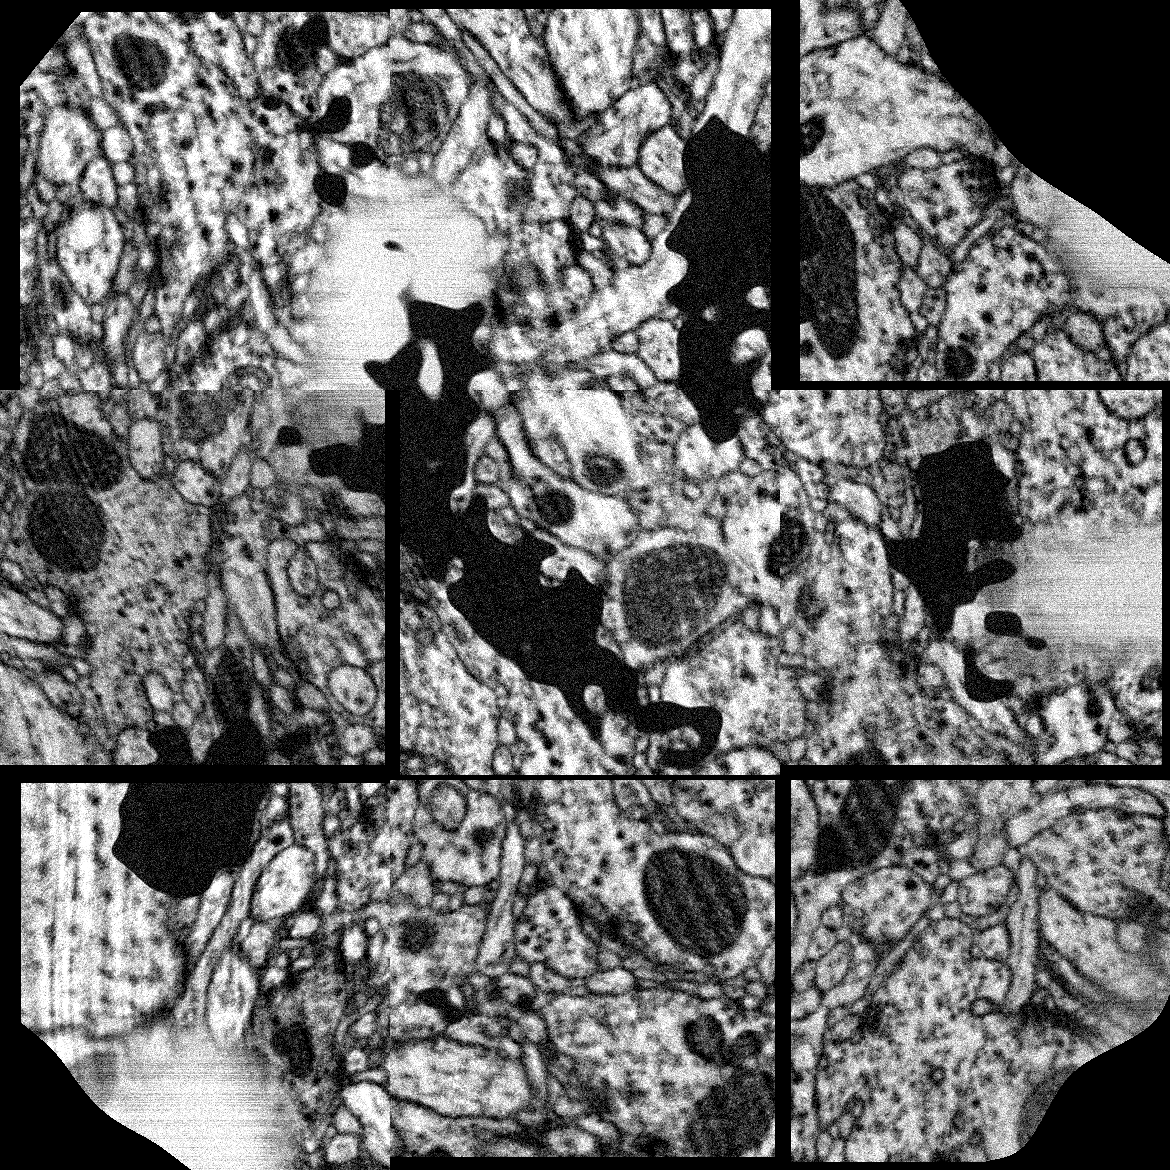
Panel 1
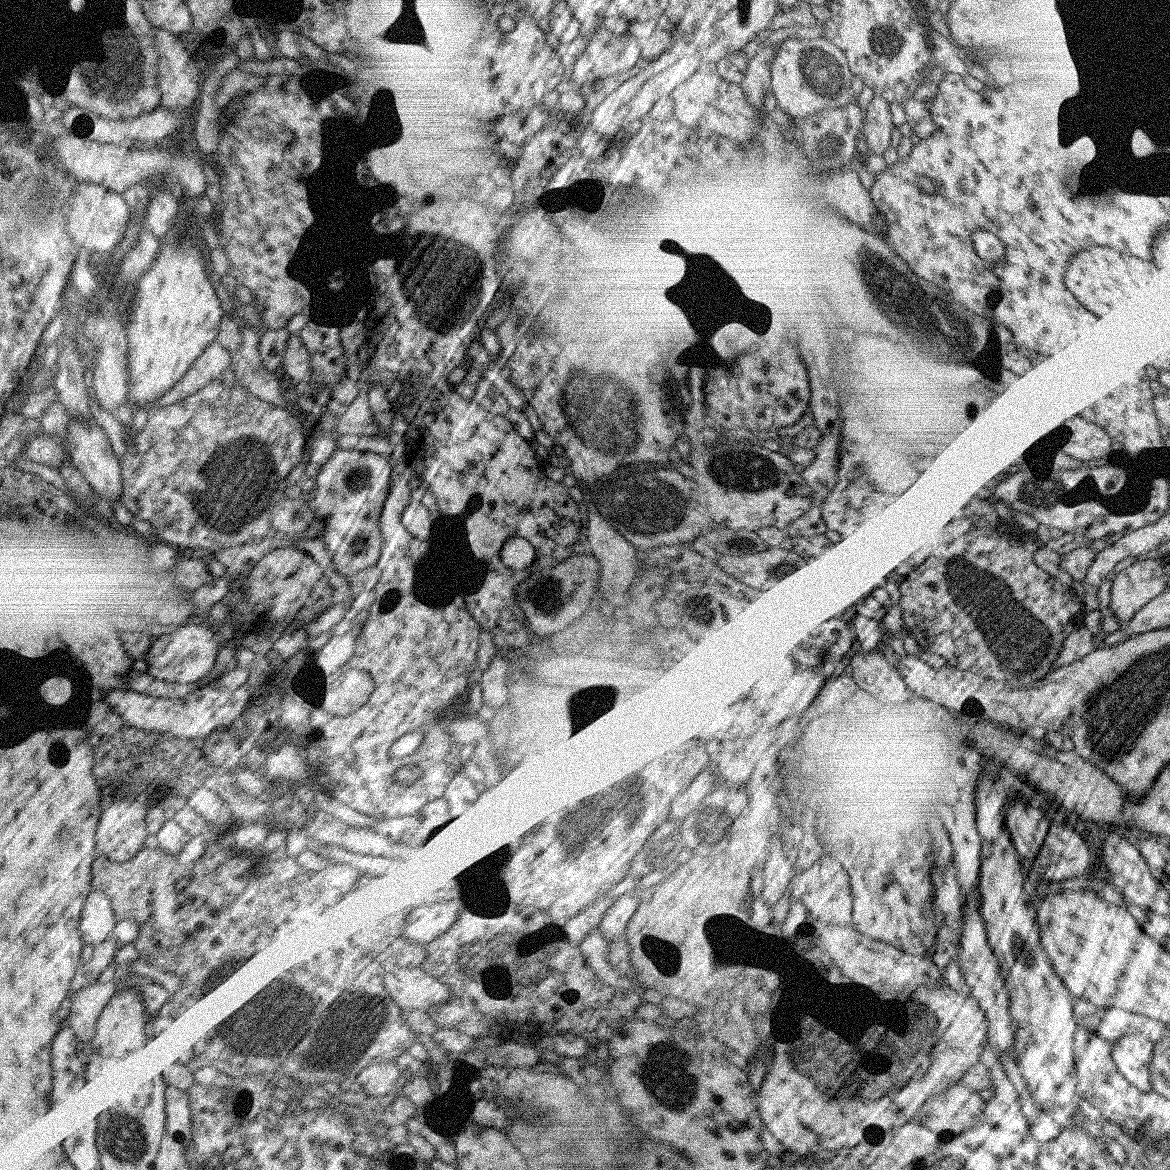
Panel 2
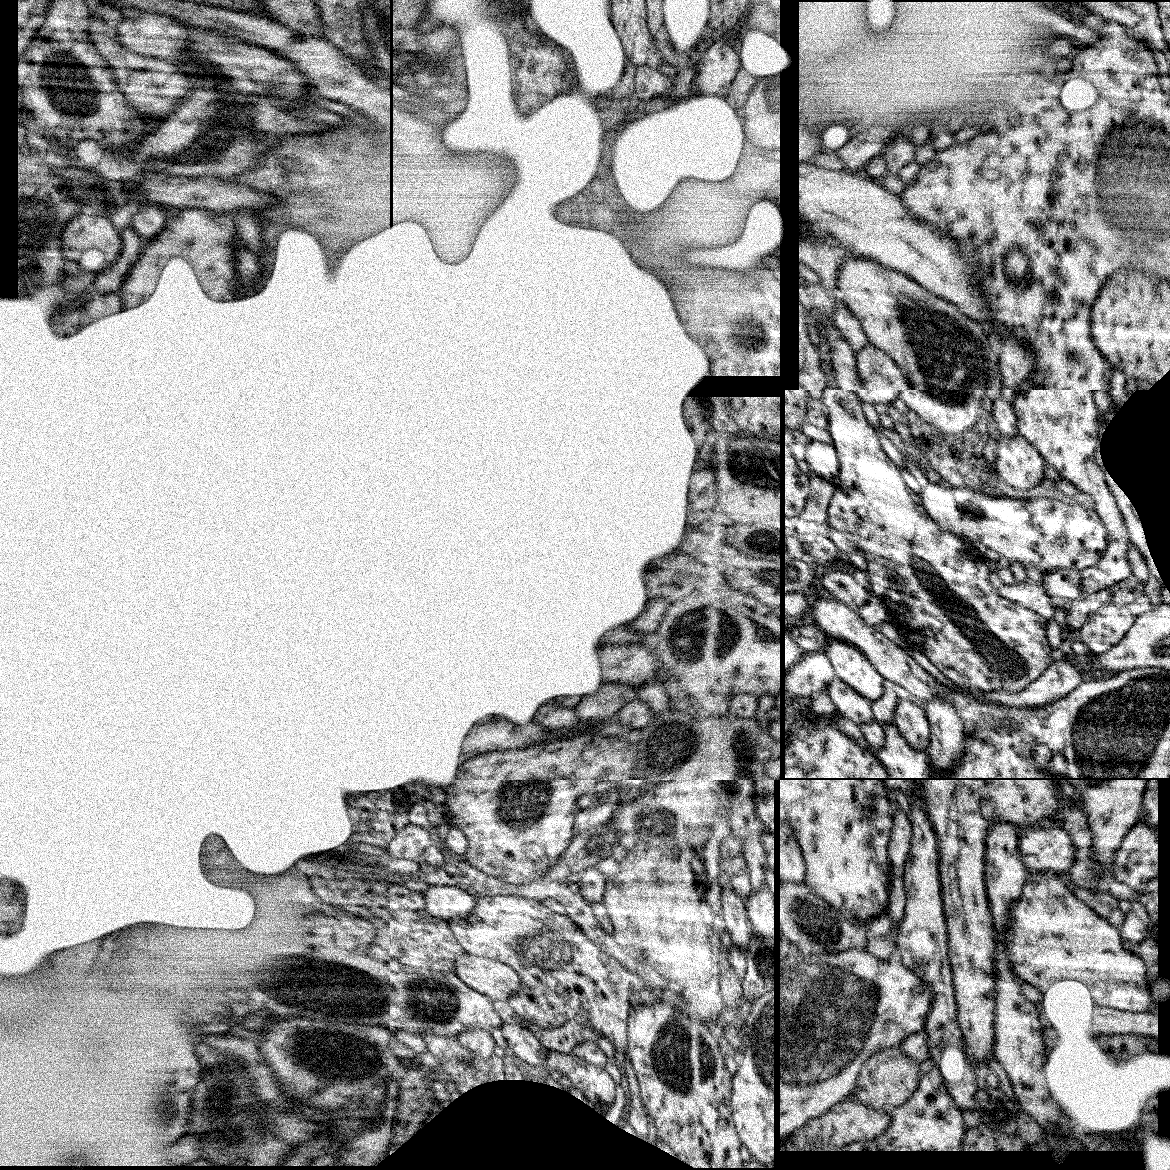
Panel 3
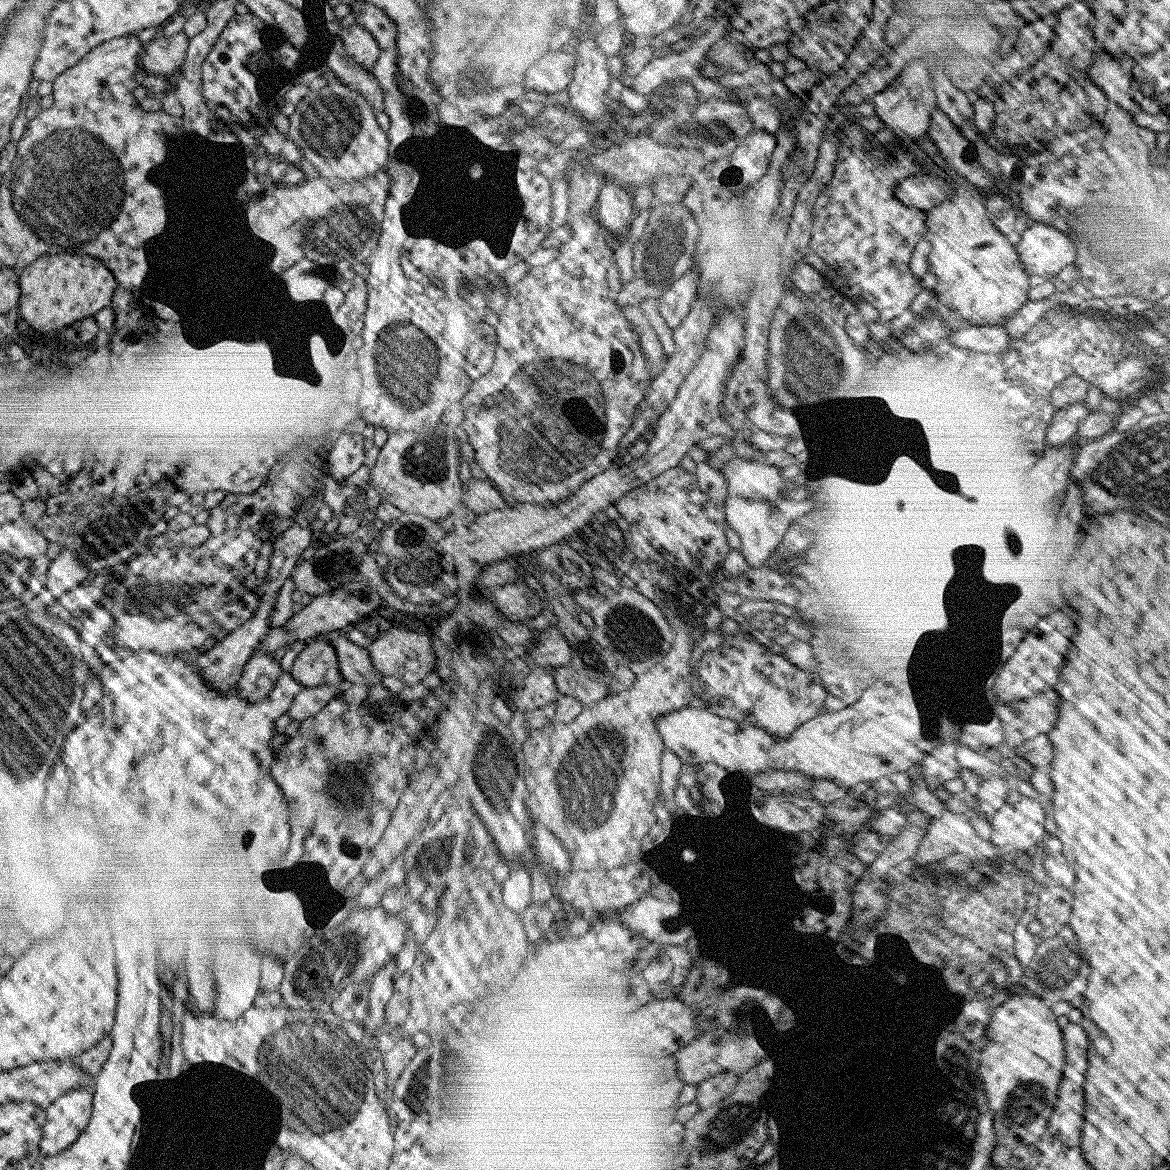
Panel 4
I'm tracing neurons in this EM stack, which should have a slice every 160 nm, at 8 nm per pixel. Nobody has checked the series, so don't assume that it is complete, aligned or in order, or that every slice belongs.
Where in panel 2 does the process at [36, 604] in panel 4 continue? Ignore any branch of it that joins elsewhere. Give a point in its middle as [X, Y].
[1139, 583]

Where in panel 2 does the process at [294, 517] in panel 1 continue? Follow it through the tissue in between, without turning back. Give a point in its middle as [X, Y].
[459, 794]

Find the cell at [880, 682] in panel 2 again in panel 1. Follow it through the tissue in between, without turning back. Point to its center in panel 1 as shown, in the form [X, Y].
[665, 351]

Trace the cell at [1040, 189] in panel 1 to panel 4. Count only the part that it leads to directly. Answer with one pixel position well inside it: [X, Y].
[0, 509]

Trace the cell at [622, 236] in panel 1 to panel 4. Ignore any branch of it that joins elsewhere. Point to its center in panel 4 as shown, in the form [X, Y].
[259, 674]

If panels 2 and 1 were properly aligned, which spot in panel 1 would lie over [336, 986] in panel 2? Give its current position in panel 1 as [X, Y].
[117, 498]

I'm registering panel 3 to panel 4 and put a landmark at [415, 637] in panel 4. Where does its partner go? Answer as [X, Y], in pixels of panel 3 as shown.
[770, 643]

